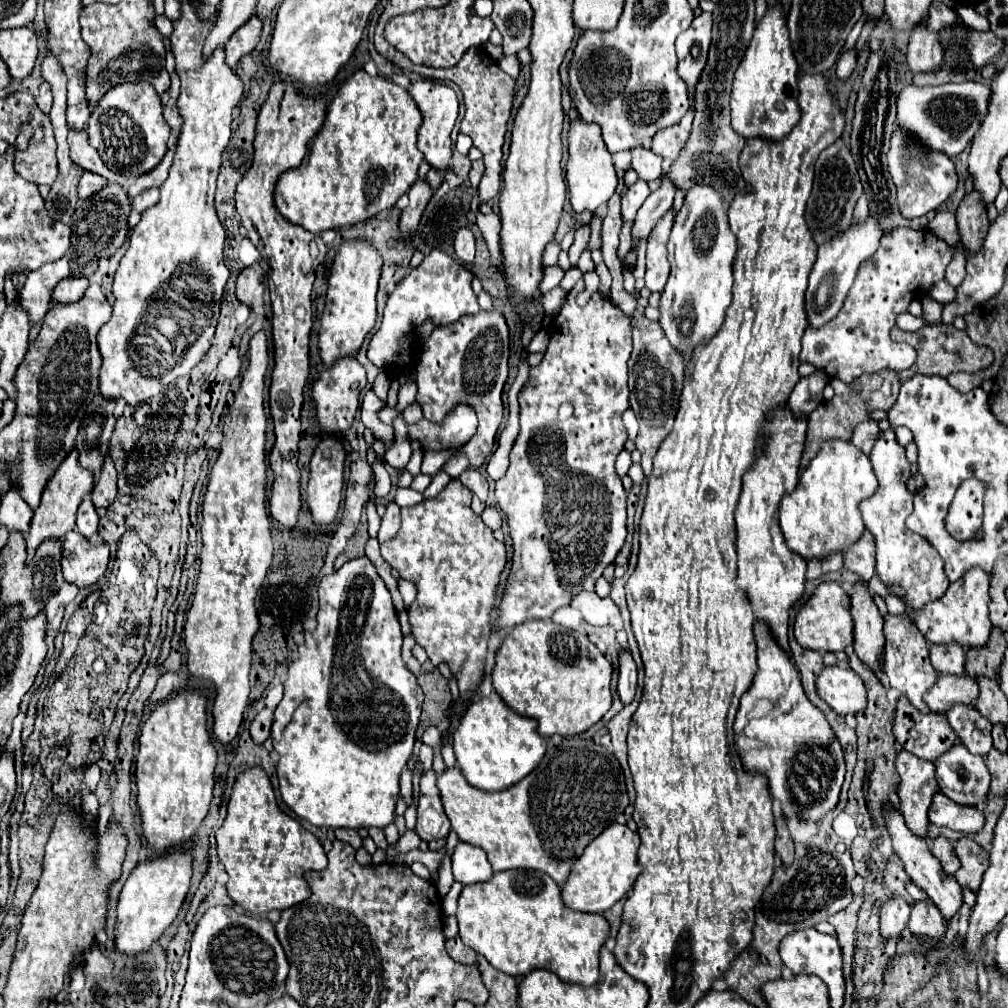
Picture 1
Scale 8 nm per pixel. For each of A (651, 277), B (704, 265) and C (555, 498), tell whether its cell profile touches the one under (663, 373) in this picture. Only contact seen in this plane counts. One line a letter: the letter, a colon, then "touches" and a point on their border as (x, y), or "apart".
A: apart
B: touches (669, 341)
C: touches (627, 362)

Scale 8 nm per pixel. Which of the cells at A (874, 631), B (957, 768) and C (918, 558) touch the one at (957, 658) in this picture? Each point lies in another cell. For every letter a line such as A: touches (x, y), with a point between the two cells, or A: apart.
A: apart
B: apart
C: apart

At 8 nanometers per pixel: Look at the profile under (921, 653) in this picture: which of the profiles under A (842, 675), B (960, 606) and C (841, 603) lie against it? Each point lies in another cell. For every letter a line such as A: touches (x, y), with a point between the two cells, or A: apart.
A: apart
B: touches (916, 626)
C: apart

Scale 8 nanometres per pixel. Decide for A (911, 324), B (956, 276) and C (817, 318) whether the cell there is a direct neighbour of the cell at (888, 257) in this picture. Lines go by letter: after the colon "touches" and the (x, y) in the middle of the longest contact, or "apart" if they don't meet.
A: touches (898, 315)
B: touches (949, 262)
C: touches (850, 287)

